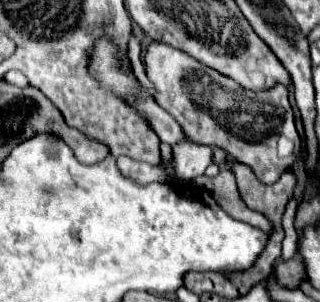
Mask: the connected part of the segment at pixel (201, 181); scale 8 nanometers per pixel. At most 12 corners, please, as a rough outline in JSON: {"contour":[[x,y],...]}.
{"contour":[[221,168],[213,178],[194,180],[209,190],[217,204],[235,220],[271,232],[271,222],[245,206],[235,176]]}

